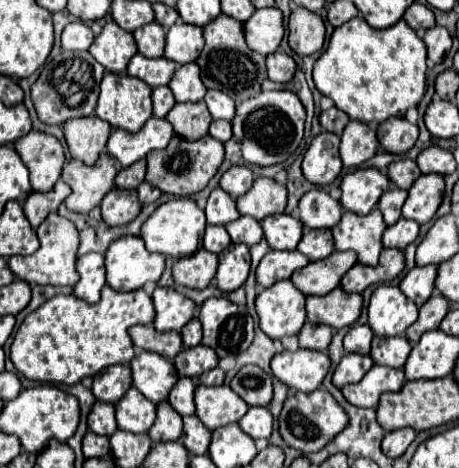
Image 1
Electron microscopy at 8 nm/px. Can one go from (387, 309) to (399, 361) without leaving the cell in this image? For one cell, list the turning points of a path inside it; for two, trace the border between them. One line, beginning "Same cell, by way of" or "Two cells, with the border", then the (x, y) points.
Two cells, with the border (375, 335), (383, 337), (405, 335)

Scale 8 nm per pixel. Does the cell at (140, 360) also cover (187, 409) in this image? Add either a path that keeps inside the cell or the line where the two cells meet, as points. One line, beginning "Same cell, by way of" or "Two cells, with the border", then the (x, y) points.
Two cells, with the border (167, 401), (170, 390), (172, 390), (172, 388), (174, 388), (174, 386), (178, 383), (180, 376)

